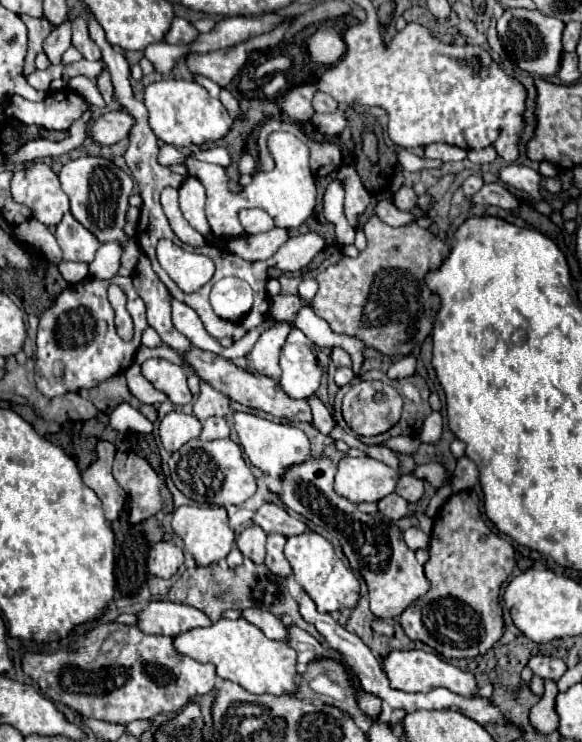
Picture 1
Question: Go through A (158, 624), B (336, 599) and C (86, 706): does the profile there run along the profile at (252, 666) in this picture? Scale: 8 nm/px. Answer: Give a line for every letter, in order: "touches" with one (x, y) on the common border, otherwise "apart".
A: touches (192, 628)
B: apart
C: touches (195, 659)

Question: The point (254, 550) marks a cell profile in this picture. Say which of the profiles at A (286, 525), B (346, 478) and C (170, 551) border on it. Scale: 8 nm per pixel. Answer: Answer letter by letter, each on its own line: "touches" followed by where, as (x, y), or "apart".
A: touches (260, 527)
B: apart
C: apart

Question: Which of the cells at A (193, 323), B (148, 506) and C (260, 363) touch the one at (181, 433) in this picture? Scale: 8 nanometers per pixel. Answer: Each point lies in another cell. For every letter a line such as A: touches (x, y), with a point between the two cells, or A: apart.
A: apart
B: apart
C: apart

